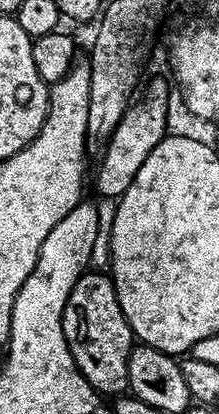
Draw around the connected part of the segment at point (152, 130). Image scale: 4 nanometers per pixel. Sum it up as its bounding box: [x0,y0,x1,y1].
[96,78,169,199]

